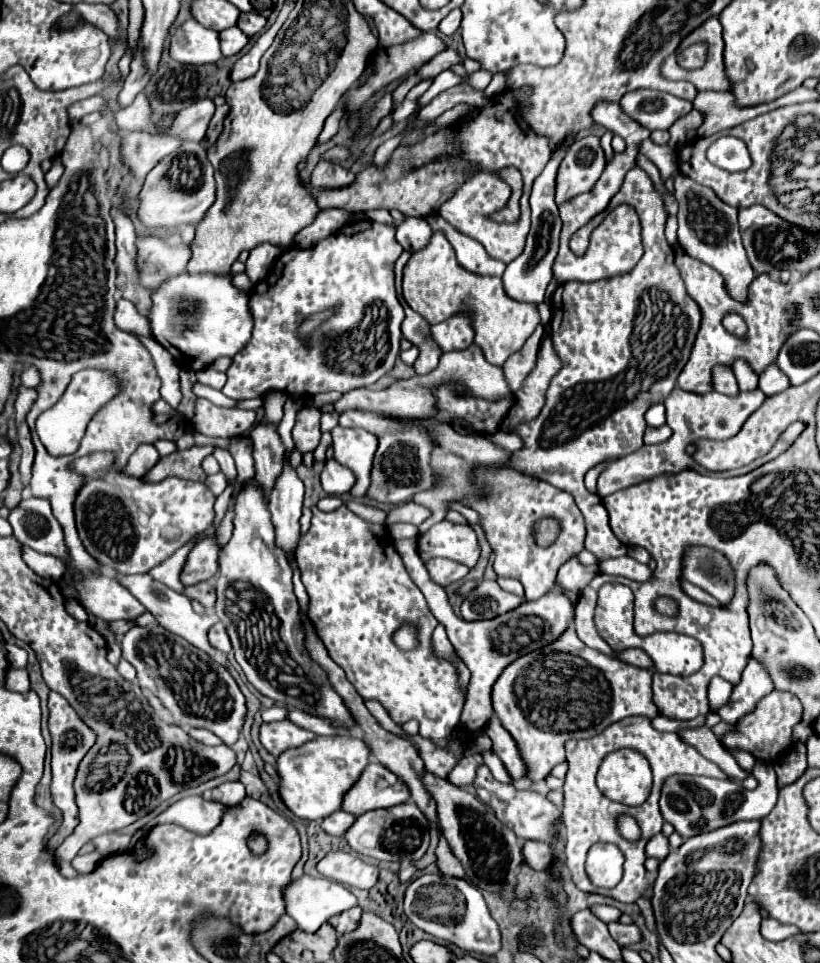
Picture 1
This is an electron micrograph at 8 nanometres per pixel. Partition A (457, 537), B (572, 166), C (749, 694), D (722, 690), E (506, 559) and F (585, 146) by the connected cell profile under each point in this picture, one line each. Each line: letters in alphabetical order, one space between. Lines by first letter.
A
B F
C
D
E

